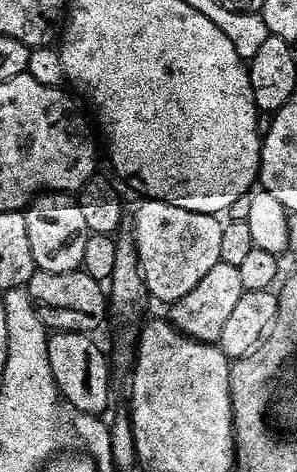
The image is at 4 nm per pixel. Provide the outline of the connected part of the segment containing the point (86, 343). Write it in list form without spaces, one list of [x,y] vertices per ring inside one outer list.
[[[54,330],[47,340],[47,360],[51,363],[51,376],[55,376],[55,384],[66,403],[84,414],[101,416],[109,406],[111,362],[95,339],[93,334]]]

